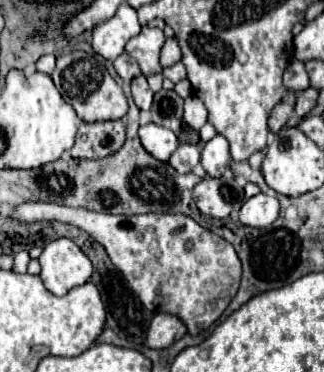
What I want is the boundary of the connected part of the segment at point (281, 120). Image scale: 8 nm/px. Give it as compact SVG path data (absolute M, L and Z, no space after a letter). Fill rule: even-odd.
M277 104L269 116L269 130L279 132L283 126L287 126L291 116L293 116L293 108L287 108L285 104Z

